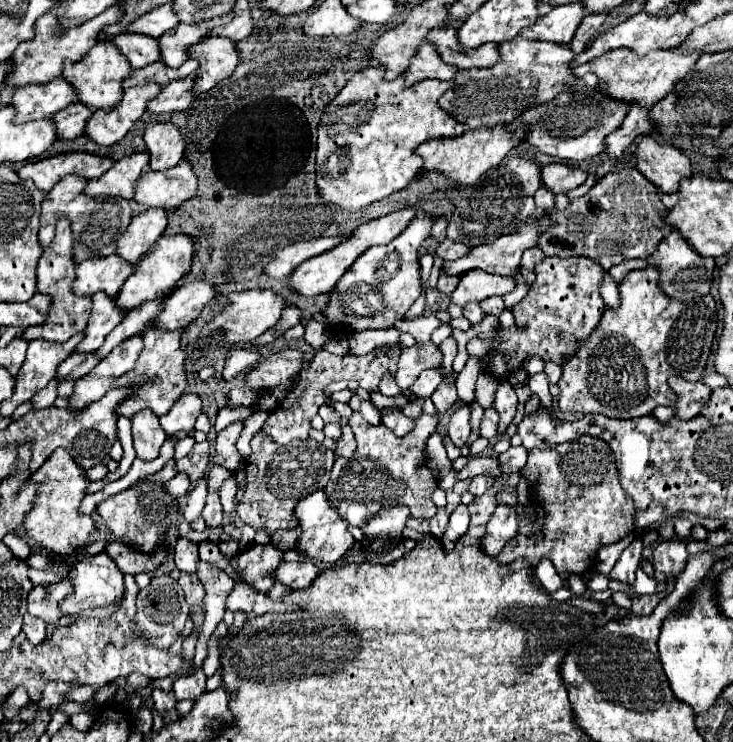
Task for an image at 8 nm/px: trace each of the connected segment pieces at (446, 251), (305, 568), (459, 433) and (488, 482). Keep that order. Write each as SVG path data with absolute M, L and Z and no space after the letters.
M445 238L445 240L439 244L437 256L441 256L443 260L457 260L457 258L465 256L465 252L469 252L469 250L471 250L469 244L463 244L463 242L455 242L455 240Z
M307 560L307 562L285 562L273 574L279 582L297 590L297 588L307 588L315 580L315 576L319 574L319 568L311 560Z
M459 402L459 406L453 410L449 426L447 426L447 432L449 432L449 438L453 440L453 444L463 446L467 442L467 438L471 434L469 418L471 418L471 406Z
M475 476L471 480L471 486L469 486L469 492L475 494L475 496L481 496L483 492L487 492L491 486L493 486L493 478L491 476Z

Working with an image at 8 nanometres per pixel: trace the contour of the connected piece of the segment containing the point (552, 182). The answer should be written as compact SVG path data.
M553 162L543 168L543 184L555 194L561 194L561 192L565 194L565 192L581 186L587 178L589 178L589 172L585 172L577 166L573 168L569 164Z

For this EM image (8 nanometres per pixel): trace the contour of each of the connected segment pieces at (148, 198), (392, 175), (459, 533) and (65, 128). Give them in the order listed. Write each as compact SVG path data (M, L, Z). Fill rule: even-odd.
M181 160L165 172L149 170L135 184L135 200L145 208L177 208L197 192L197 176L191 162Z
M381 66L355 72L325 108L319 122L315 172L323 202L355 212L407 188L419 176L419 168L423 168L423 162L415 156L415 148L421 142L465 132L463 124L449 112L443 112L437 102L452 87L452 80L421 80L419 84L405 86L403 76L387 82Z
M459 504L459 506L455 508L455 512L451 514L451 518L449 518L449 528L445 530L445 534L443 534L443 538L441 538L441 540L443 540L443 546L447 548L447 552L453 550L455 544L465 536L467 528L469 528L469 522L471 522L471 514L469 514L467 506L465 506L465 504Z
M75 102L53 116L57 124L57 134L63 140L73 140L81 136L89 118L91 118L89 108L83 108L83 104L75 104Z

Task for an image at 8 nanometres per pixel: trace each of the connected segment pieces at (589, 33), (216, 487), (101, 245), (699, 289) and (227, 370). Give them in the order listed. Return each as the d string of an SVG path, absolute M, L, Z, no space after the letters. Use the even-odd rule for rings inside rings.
M587 14L587 16L583 18L581 26L577 28L577 32L575 32L573 40L571 40L573 52L579 54L581 50L587 50L587 46L591 44L593 36L597 34L597 30L599 30L599 26L605 22L605 18L607 18L607 14Z
M215 464L215 466L211 468L211 472L207 474L207 490L209 490L209 492L221 492L223 482L229 480L229 478L233 478L233 476L235 476L235 472L225 470L221 464Z
M65 176L45 196L43 210L41 210L41 230L39 230L41 246L47 246L53 240L55 224L63 216L67 216L71 220L71 228L73 228L73 236L75 236L75 244L73 244L75 262L83 262L91 256L109 256L109 254L113 254L115 248L117 248L119 236L123 236L123 232L127 230L127 226L133 218L133 210L131 210L127 200L123 200L123 198L95 200L95 198L83 194L85 184L87 184L87 180L83 180L79 176Z
M671 232L667 238L663 238L657 246L657 250L647 258L647 260L627 260L623 264L617 264L615 268L609 270L609 276L613 276L613 280L617 284L621 284L623 278L627 278L627 274L635 268L645 268L645 266L657 266L661 270L661 288L663 292L667 292L667 296L675 296L677 300L693 300L695 296L703 296L709 294L711 290L711 282L713 282L713 272L715 272L715 260L707 258L707 256L699 256L691 244L687 244L687 240L683 240L683 236L679 236L679 232Z
M231 346L227 350L227 360L223 368L223 380L235 378L239 372L251 368L261 360L261 350L257 346Z

